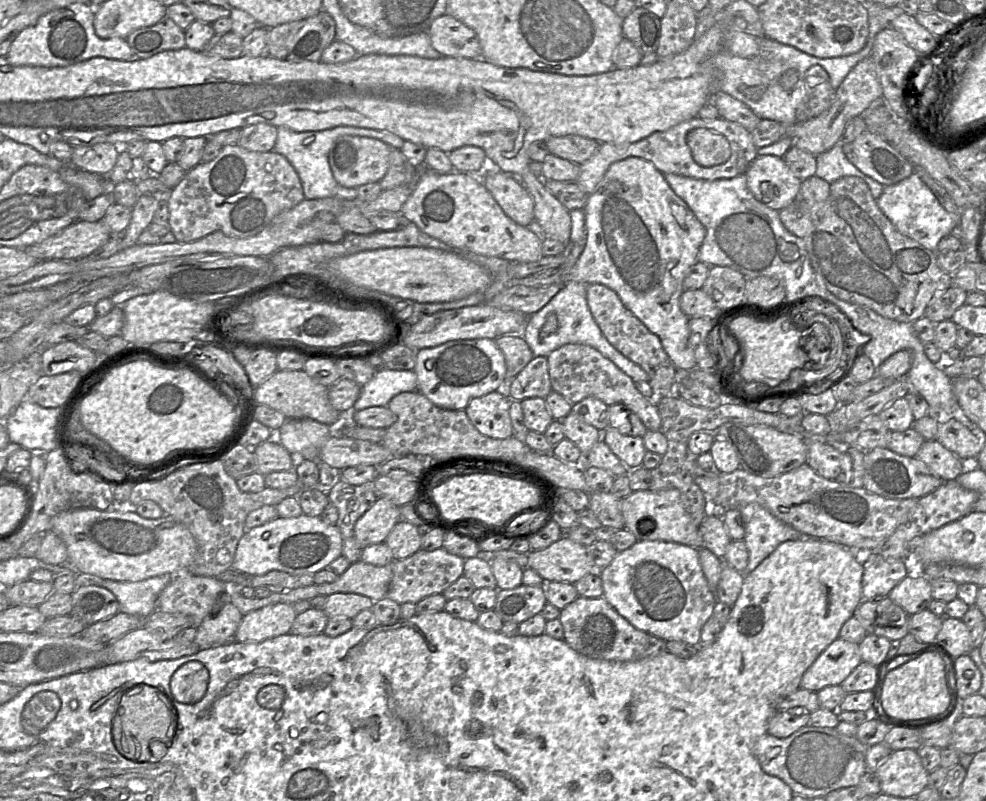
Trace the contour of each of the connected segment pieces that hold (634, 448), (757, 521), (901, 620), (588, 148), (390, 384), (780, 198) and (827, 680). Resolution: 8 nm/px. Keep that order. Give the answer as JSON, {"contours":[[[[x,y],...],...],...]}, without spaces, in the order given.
{"contours":[[[[608,428],[602,432],[602,440],[629,470],[642,466],[647,451],[642,437],[623,435],[615,429]]],[[[751,502],[738,509],[745,523],[744,542],[749,552],[748,565],[743,574],[757,568],[781,543],[808,537],[776,518],[759,503]]],[[[889,597],[878,600],[862,600],[853,616],[856,616],[868,634],[899,641],[909,633],[910,615]]],[[[578,135],[551,137],[545,141],[551,154],[578,165],[589,160],[598,150],[600,143]]],[[[414,370],[377,371],[373,378],[361,387],[353,411],[373,406],[387,406],[389,401],[399,393],[416,391],[417,375]]],[[[758,155],[745,172],[753,196],[767,207],[780,211],[797,196],[802,180],[789,169],[783,158]]],[[[837,638],[803,674],[801,688],[818,692],[831,685],[840,685],[862,662],[859,644]]]]}

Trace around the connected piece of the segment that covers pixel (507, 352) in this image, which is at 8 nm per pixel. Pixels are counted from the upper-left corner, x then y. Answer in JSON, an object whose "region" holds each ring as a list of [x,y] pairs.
{"region":[[[505,334],[495,341],[505,358],[507,384],[534,358],[534,355],[521,334]]]}

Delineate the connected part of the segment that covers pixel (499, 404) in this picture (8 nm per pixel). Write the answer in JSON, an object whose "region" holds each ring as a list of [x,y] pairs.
{"region":[[[505,385],[503,389],[497,389],[486,395],[473,398],[465,408],[465,413],[481,434],[495,439],[506,439],[514,435],[509,415],[510,405],[511,399],[507,396]]]}

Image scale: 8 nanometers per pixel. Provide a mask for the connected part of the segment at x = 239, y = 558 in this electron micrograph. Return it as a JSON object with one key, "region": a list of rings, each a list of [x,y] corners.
{"region":[[[320,516],[277,517],[245,531],[238,542],[232,568],[251,576],[264,575],[273,570],[290,575],[313,575],[340,557],[342,546],[339,528],[325,523]]]}

